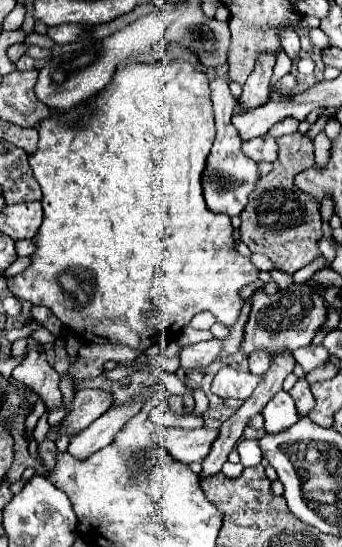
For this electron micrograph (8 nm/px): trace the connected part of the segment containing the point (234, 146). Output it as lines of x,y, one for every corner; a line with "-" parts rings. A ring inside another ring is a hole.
214,78
210,82
210,90
214,102
216,138
206,158
206,168
202,172
202,190
204,190
204,200
212,212
228,214
232,218
232,216
240,216
240,212
246,208
248,196
260,178
260,170
258,164
242,152
242,138
238,136
238,130
230,122
232,112
236,108
236,98
232,96
228,82
224,78

